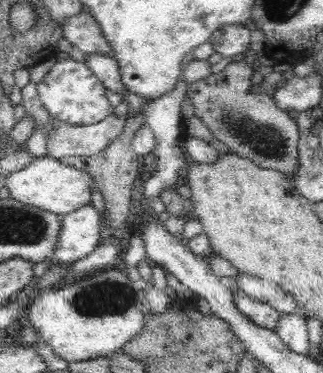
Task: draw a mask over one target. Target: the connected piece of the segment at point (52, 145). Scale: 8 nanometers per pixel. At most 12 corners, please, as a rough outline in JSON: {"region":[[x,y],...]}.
{"region":[[114,112],[88,126],[55,121],[47,155],[97,155],[127,120]]}

